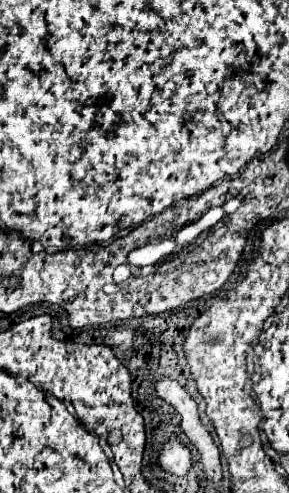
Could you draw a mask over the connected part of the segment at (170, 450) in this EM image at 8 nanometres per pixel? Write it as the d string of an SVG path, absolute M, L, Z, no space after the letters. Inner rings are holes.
M172 439L162 446L162 453L158 463L177 476L184 476L191 467L191 455L189 449L179 440Z

